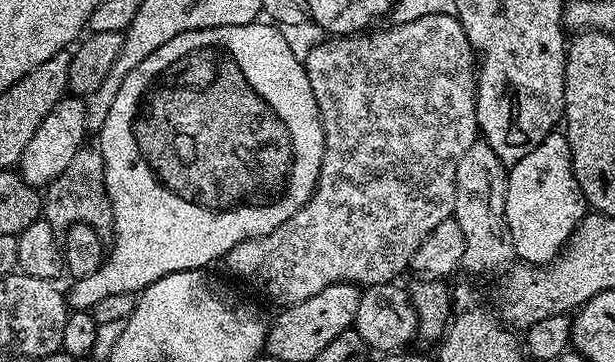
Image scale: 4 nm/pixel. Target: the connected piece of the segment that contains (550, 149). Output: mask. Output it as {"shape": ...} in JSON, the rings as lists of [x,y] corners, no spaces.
{"shape":[[[564,133],[547,135],[539,148],[531,148],[523,160],[508,167],[505,179],[505,215],[511,232],[513,253],[522,263],[542,266],[565,248],[573,229],[587,213],[587,203],[575,180],[569,141]]]}

